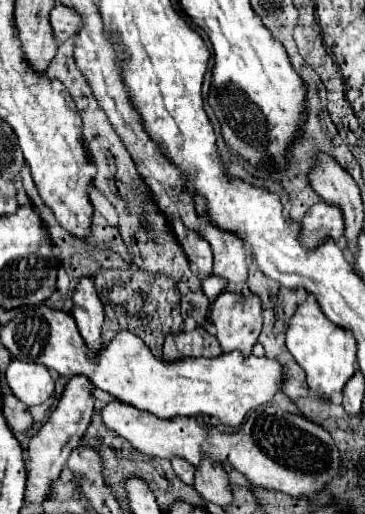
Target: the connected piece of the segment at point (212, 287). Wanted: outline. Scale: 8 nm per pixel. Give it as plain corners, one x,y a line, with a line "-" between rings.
210,275
210,279
202,281
202,291
204,295
210,299
210,303
216,299
216,295
220,295
226,289
226,281
218,279
216,275

